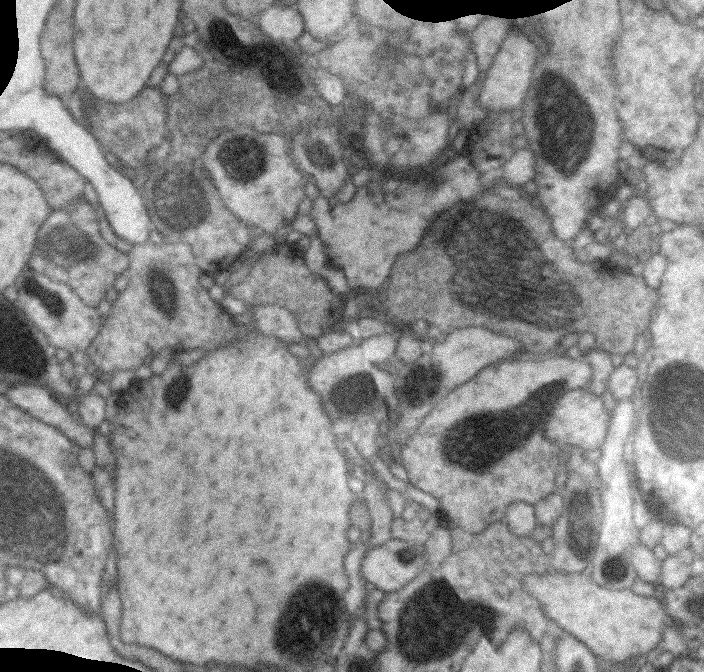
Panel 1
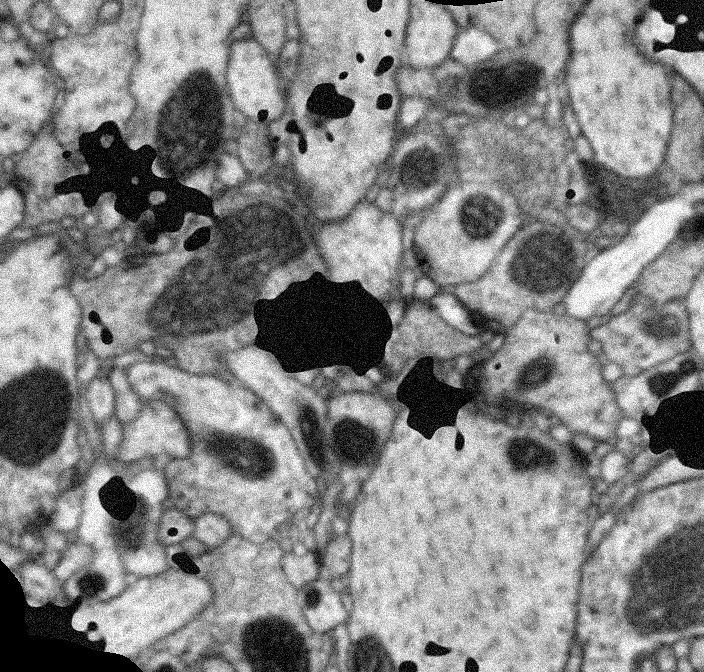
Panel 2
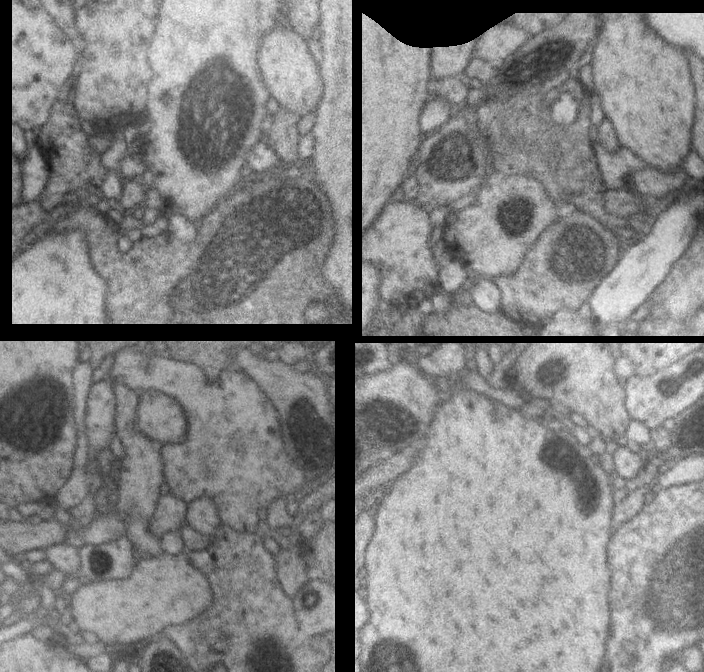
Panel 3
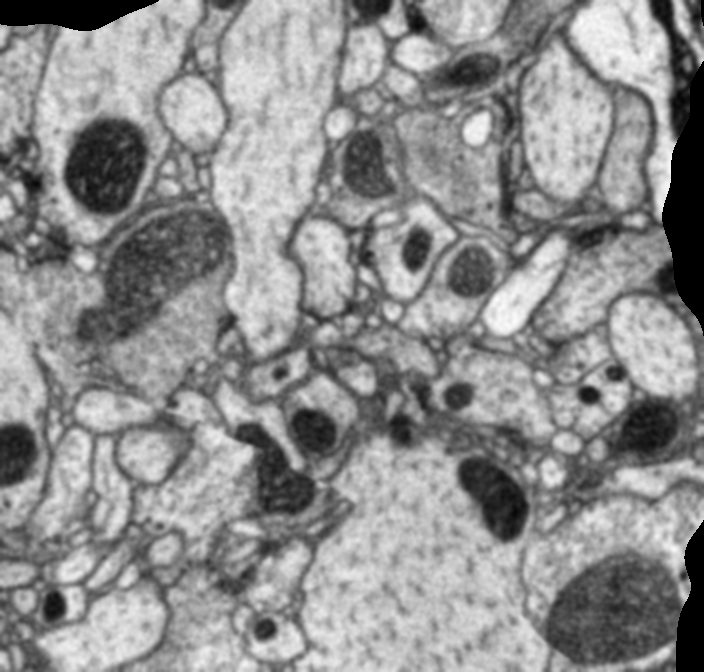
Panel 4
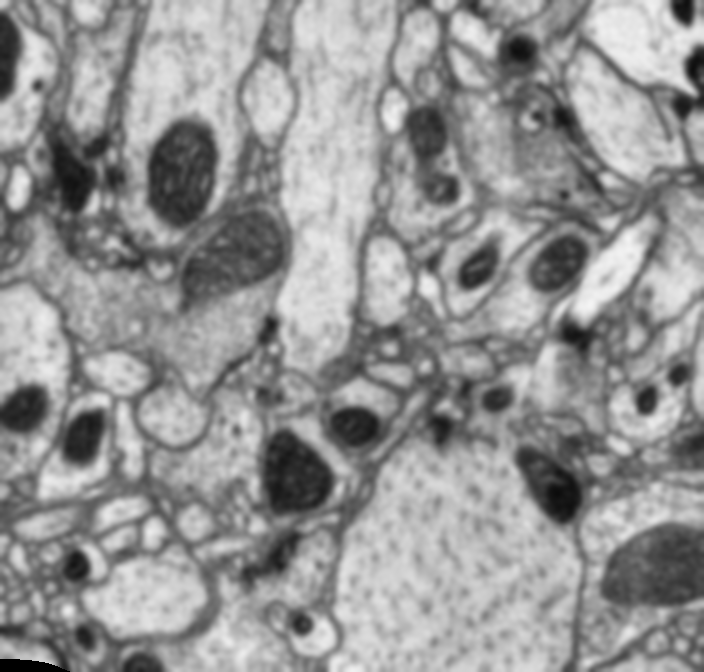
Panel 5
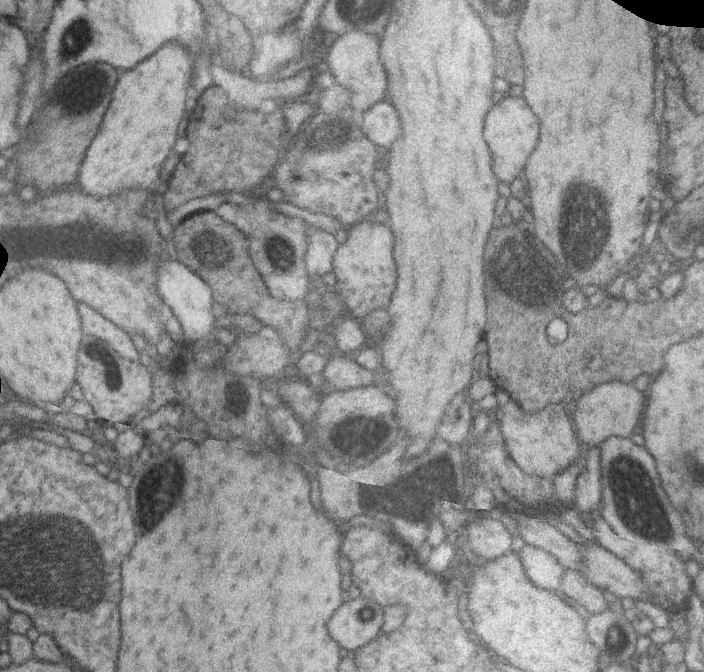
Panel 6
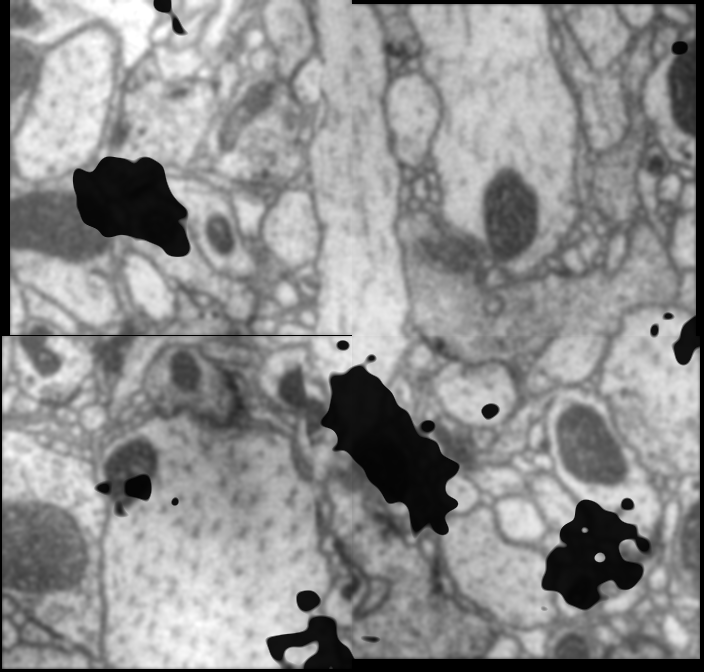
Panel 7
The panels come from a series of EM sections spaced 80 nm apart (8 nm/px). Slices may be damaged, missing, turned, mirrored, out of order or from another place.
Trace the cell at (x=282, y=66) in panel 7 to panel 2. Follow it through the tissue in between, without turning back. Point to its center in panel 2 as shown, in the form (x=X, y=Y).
(x=433, y=31)

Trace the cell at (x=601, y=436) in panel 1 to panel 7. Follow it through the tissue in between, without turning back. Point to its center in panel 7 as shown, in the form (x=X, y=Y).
(x=483, y=396)

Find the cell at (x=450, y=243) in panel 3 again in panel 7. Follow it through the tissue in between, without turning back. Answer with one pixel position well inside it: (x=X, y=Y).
(x=212, y=225)

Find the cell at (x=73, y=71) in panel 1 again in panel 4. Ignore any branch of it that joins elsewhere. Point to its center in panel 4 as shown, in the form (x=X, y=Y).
(x=620, y=175)

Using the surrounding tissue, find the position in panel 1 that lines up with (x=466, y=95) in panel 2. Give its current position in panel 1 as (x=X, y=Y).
(x=283, y=71)

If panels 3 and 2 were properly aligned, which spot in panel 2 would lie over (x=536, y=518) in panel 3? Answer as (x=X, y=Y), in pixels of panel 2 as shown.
(x=500, y=528)

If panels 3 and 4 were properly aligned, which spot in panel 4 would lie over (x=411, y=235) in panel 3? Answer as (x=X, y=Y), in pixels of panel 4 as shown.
(x=325, y=247)

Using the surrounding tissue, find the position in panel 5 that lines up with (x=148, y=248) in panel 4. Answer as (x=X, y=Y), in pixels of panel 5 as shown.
(x=221, y=250)

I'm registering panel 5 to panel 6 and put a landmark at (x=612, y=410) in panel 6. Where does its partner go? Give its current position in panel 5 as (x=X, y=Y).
(x=104, y=370)

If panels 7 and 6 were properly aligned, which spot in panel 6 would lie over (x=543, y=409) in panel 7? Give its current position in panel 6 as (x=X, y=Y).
(x=594, y=460)

